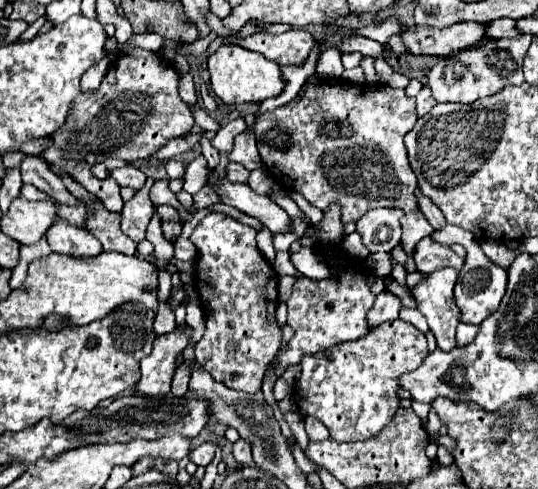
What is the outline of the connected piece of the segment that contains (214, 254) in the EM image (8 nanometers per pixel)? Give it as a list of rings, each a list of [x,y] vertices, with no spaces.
[[[208,214],[192,232],[200,258],[196,260],[194,284],[200,294],[200,304],[206,312],[206,334],[196,344],[196,362],[216,382],[234,390],[260,390],[266,366],[280,350],[282,330],[274,318],[278,308],[278,274],[256,246],[256,228],[246,226],[226,214]]]

